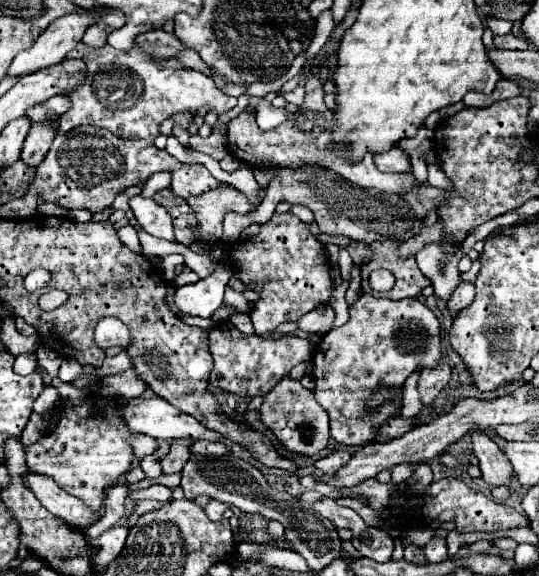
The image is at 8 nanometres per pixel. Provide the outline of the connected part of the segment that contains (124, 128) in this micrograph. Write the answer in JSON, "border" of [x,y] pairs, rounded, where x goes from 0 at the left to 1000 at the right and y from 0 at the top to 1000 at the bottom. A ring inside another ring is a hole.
{"border":[[[206,80],[173,83],[158,101],[161,139],[147,160],[128,160],[135,184],[109,208],[109,226],[128,229],[139,219],[187,219],[232,243],[265,240],[276,250],[295,236],[295,215],[325,194],[369,191],[388,181],[414,198],[440,181],[440,170],[414,163],[388,132],[328,118],[328,104],[284,104],[254,80],[243,90],[221,90]]]}

